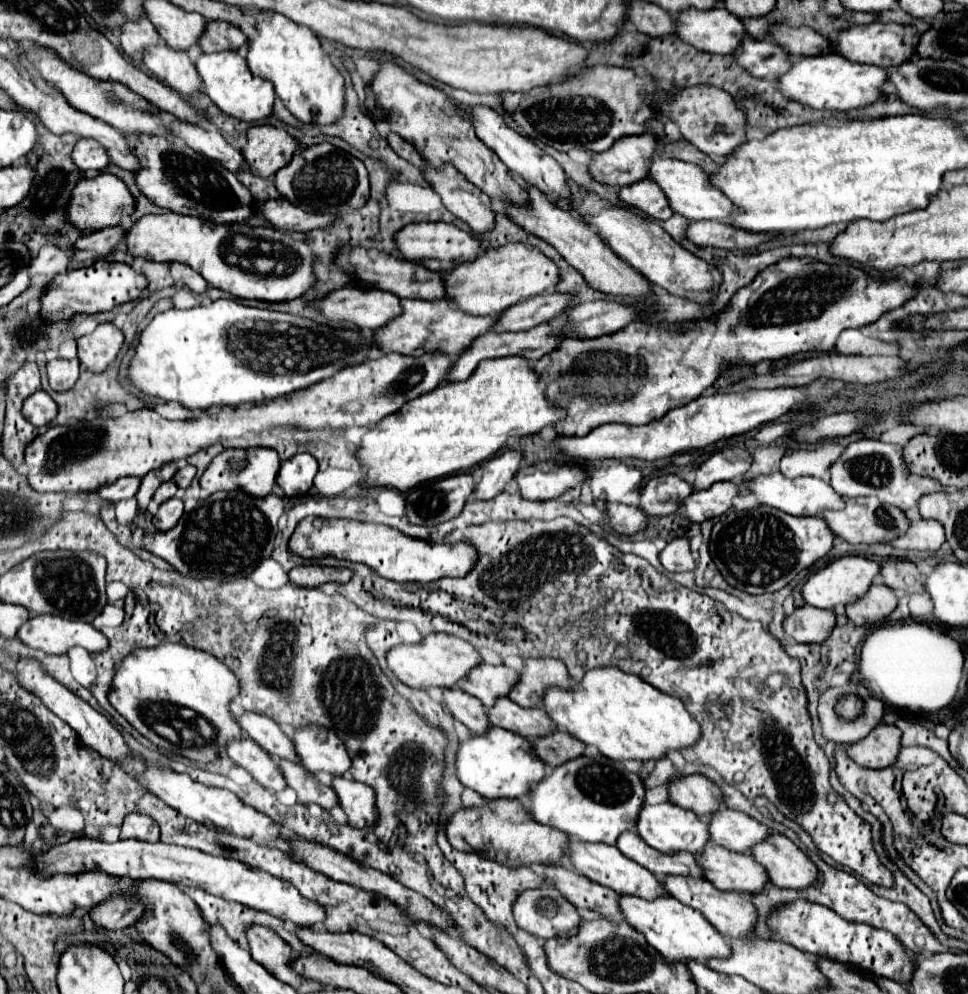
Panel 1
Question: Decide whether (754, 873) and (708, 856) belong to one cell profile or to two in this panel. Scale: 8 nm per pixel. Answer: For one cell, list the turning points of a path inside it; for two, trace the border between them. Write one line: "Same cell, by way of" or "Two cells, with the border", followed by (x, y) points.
Same cell, by way of (712, 861)

